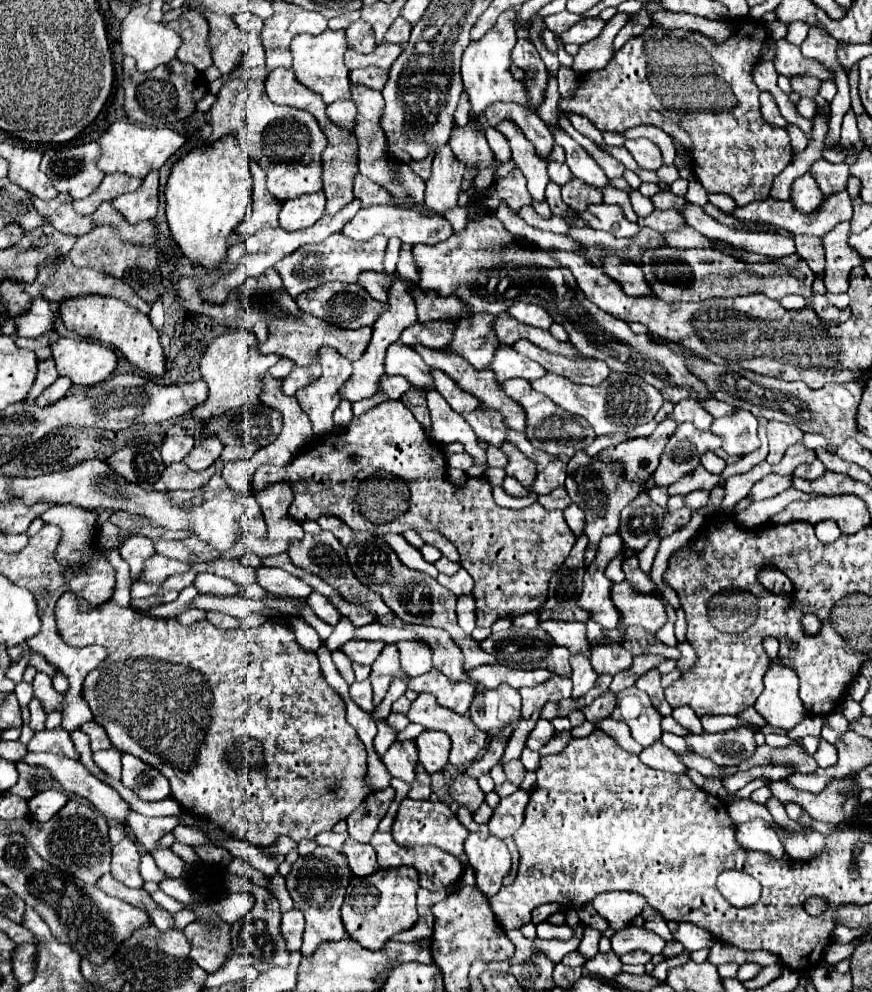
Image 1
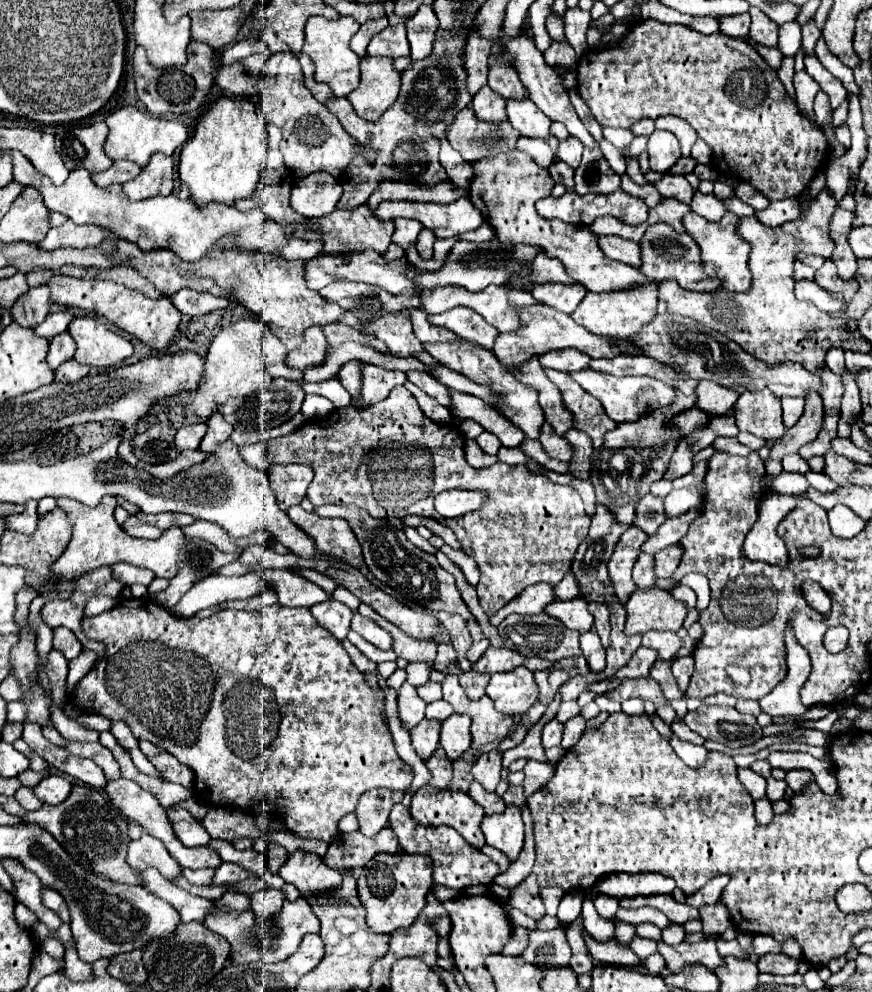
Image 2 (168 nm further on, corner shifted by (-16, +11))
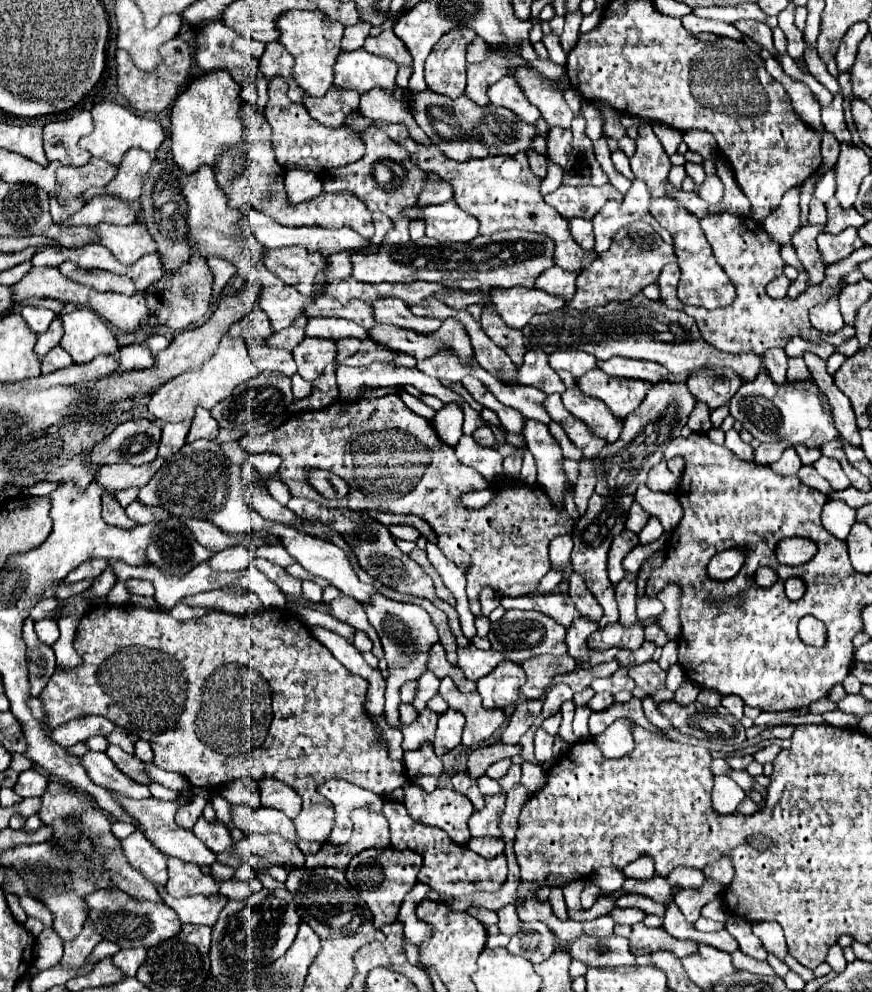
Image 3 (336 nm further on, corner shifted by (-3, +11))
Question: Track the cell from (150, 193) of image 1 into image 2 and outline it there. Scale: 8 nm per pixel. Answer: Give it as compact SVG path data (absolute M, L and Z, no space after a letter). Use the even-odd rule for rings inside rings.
M154 154L150 164L142 168L142 172L122 184L124 192L130 200L144 200L152 196L168 196L172 194L172 158L164 154Z

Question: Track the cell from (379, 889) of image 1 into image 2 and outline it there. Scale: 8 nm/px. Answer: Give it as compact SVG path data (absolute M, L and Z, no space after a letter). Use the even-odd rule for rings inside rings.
M382 854L374 860L376 864L370 864L362 870L362 874L358 876L358 894L362 904L366 906L366 922L368 926L378 932L378 934L390 934L398 928L408 928L416 916L422 912L422 908L426 906L426 894L432 888L432 858L430 856L422 856L422 854Z

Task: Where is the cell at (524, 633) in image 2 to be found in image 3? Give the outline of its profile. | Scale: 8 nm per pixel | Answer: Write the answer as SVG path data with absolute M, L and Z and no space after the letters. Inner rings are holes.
M507 610L501 620L491 624L487 638L489 638L493 650L503 652L509 660L521 664L523 660L541 656L541 654L553 654L553 656L565 654L567 646L563 644L563 636L565 636L565 628L561 624L555 624L555 620L551 620L549 616L543 616L541 612Z

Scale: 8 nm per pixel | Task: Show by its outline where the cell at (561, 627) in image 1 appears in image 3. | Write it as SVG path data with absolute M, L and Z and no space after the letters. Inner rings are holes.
M553 592L553 594L527 594L519 598L501 598L501 606L517 608L517 610L537 610L547 616L551 616L557 624L563 624L565 628L571 626L573 618L577 616L575 606L571 604L569 594Z

